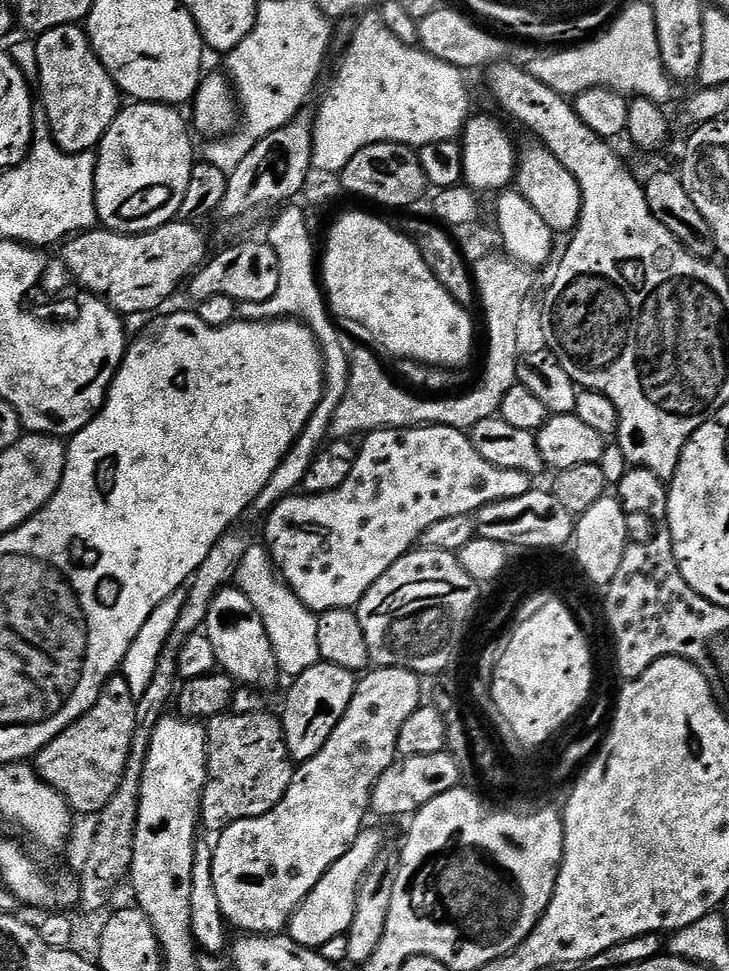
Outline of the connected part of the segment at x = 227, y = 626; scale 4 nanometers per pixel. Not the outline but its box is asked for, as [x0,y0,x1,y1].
[206,586,282,690]

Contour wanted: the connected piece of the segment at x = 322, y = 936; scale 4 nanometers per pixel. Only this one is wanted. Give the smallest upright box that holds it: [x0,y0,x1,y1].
[286,830,383,950]

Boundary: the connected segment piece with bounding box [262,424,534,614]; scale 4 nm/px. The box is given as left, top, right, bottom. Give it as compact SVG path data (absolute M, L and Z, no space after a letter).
M429 424L418 428L383 428L377 432L367 433L363 437L364 445L361 443L358 448L358 455L354 462L354 470L350 472L350 478L338 486L338 490L330 490L321 496L309 496L307 494L293 494L287 496L285 500L280 500L272 507L268 513L264 524L263 543L268 552L272 555L272 563L276 565L277 572L280 573L285 584L292 589L292 592L308 607L309 610L317 614L338 610L339 608L355 609L359 605L360 599L368 593L370 586L394 566L407 552L413 551L423 541L426 530L434 526L434 522L442 522L445 518L454 518L454 514L475 514L482 506L502 502L510 498L522 498L522 494L533 491L533 477L522 474L518 470L502 470L498 466L490 466L478 450L474 450L468 432L459 432L457 428L447 428L441 424Z

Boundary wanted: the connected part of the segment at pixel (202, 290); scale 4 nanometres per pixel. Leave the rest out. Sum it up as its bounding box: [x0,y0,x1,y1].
[187,240,278,304]

